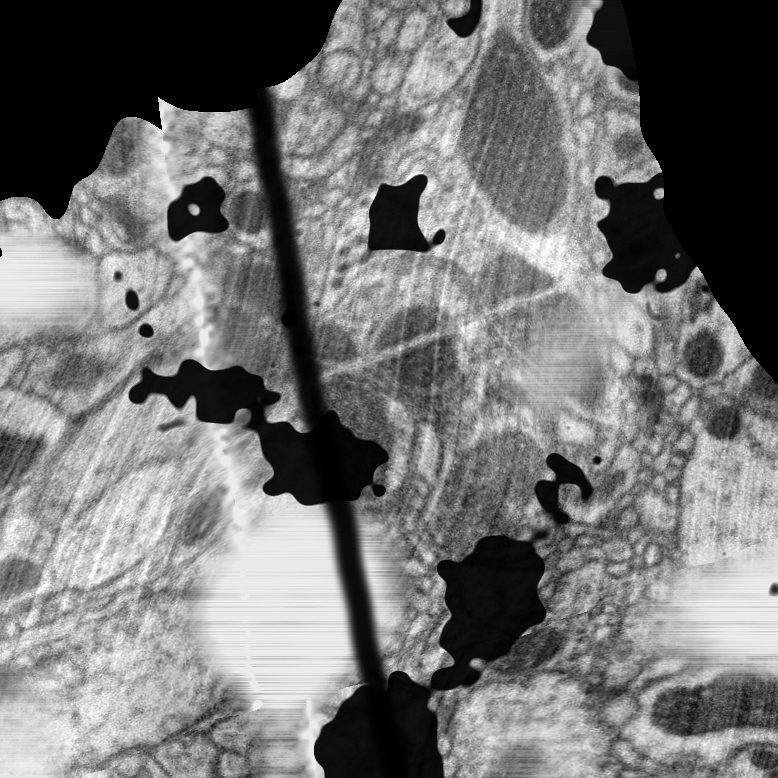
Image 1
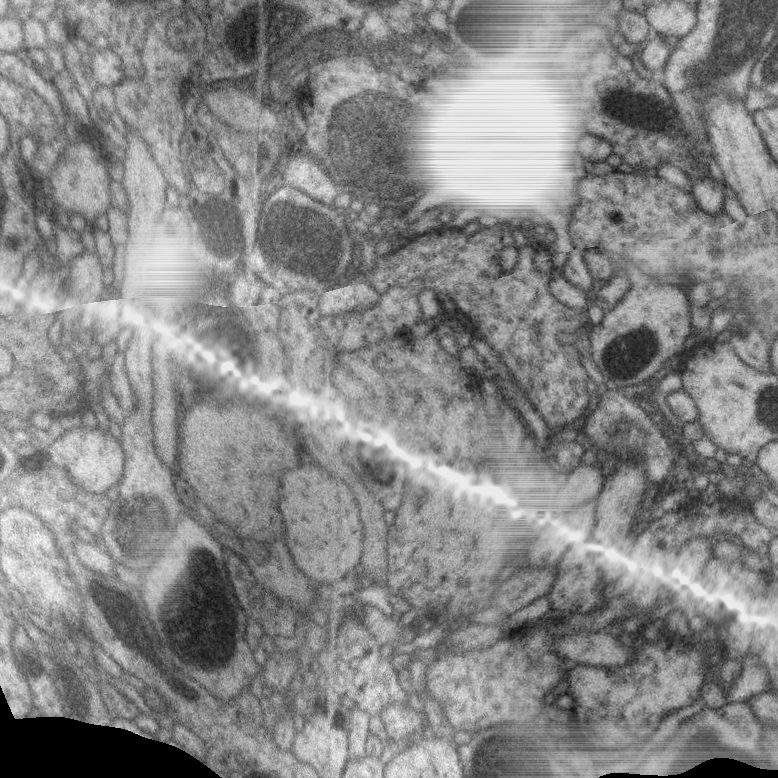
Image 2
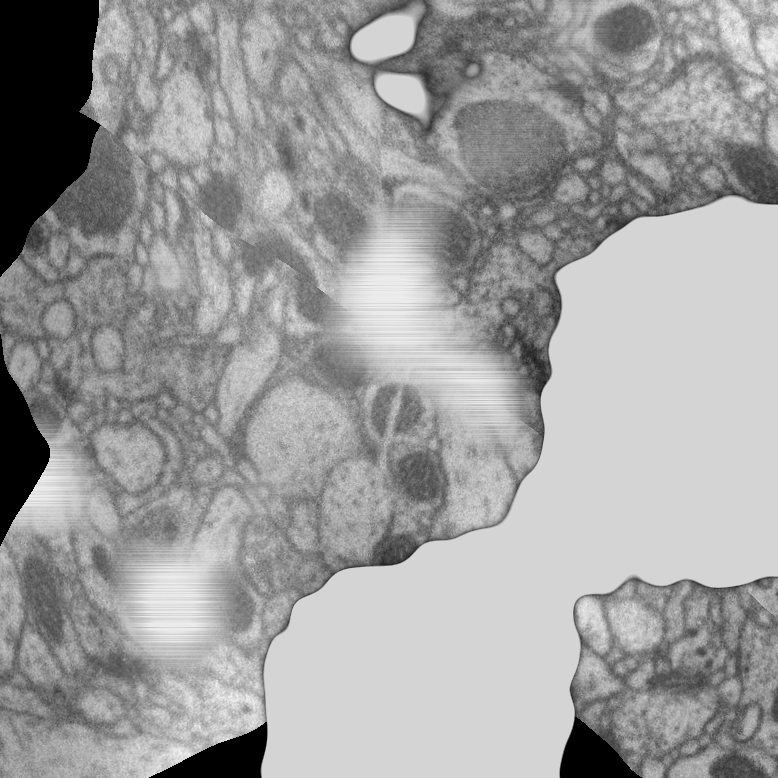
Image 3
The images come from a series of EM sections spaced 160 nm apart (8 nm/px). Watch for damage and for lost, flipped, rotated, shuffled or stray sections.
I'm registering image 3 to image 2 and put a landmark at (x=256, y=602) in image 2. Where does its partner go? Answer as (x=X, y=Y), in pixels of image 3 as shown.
(x=280, y=578)

